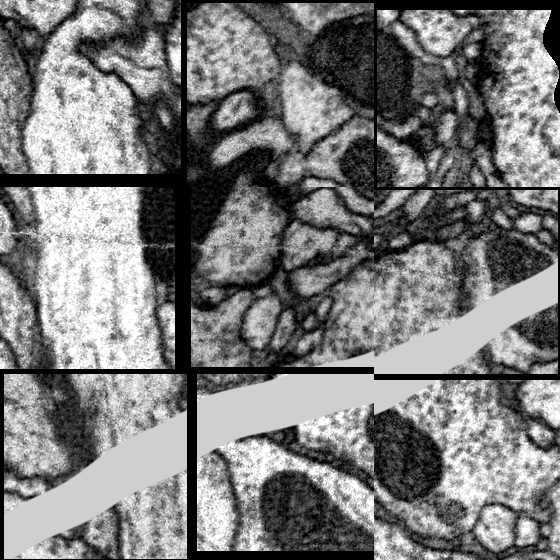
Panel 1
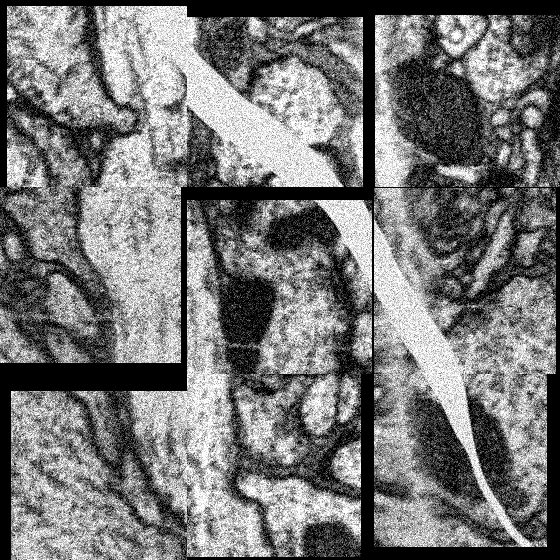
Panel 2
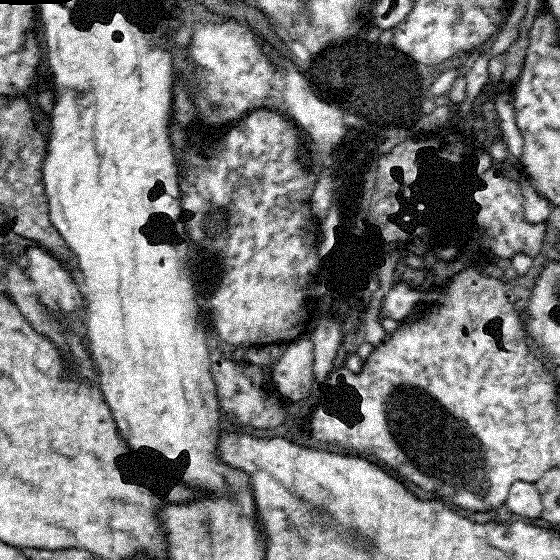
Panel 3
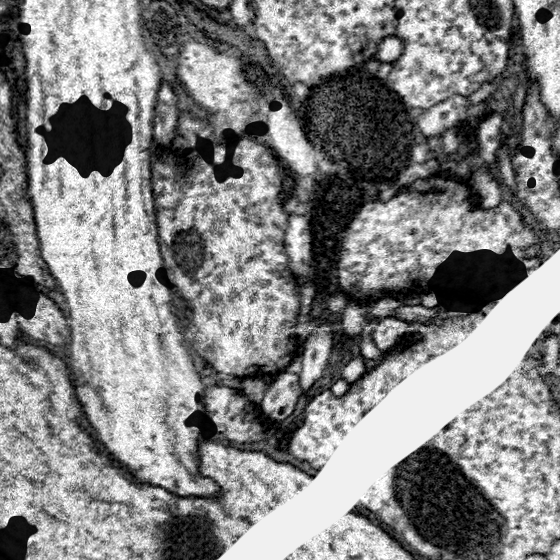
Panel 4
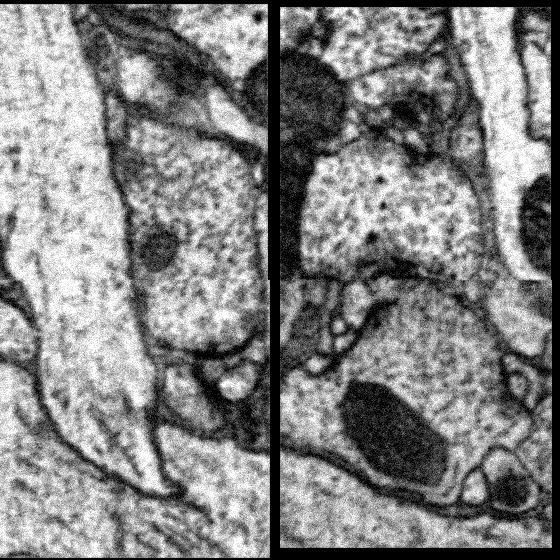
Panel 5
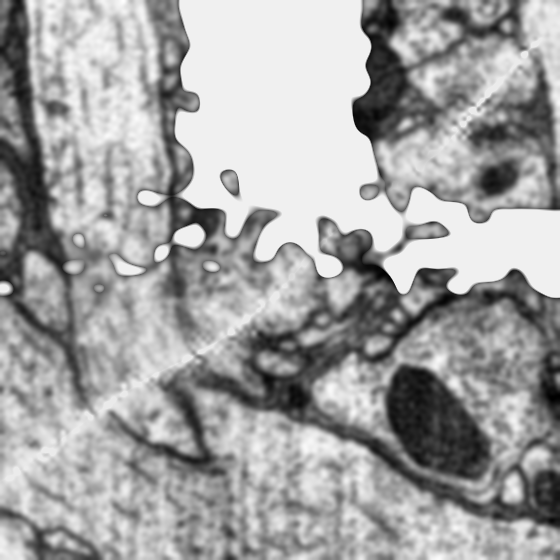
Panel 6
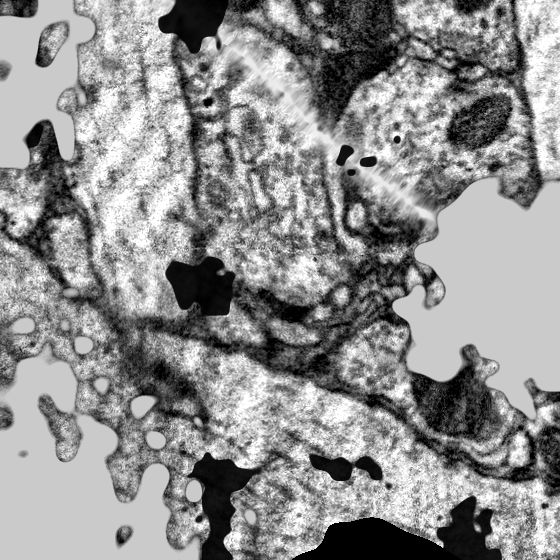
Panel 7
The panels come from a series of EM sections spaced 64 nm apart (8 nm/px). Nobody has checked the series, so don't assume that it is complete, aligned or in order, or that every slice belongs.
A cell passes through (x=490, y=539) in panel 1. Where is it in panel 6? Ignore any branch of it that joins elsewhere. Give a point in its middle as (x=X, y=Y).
(x=514, y=492)

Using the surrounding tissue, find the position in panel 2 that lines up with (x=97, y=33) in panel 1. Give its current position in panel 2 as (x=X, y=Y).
(x=162, y=140)

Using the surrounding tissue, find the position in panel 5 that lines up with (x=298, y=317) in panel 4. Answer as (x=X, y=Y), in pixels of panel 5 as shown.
(x=259, y=293)

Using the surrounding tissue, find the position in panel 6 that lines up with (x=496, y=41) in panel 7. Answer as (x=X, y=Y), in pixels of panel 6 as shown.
(x=518, y=81)

